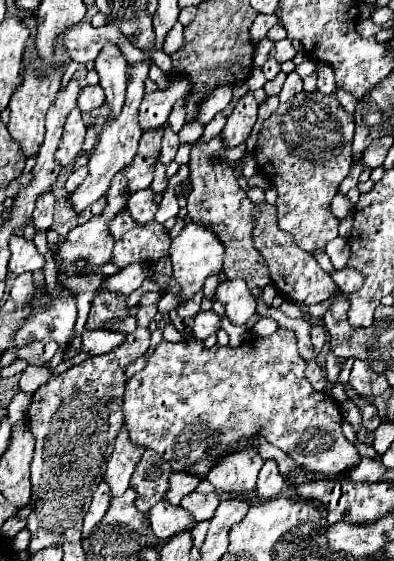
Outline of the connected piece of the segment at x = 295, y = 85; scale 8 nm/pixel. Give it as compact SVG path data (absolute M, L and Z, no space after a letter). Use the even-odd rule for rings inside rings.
M290 72L288 78L286 78L286 82L284 82L284 86L282 86L282 92L278 94L280 102L286 102L294 94L298 94L300 90L302 90L302 78L296 72Z

